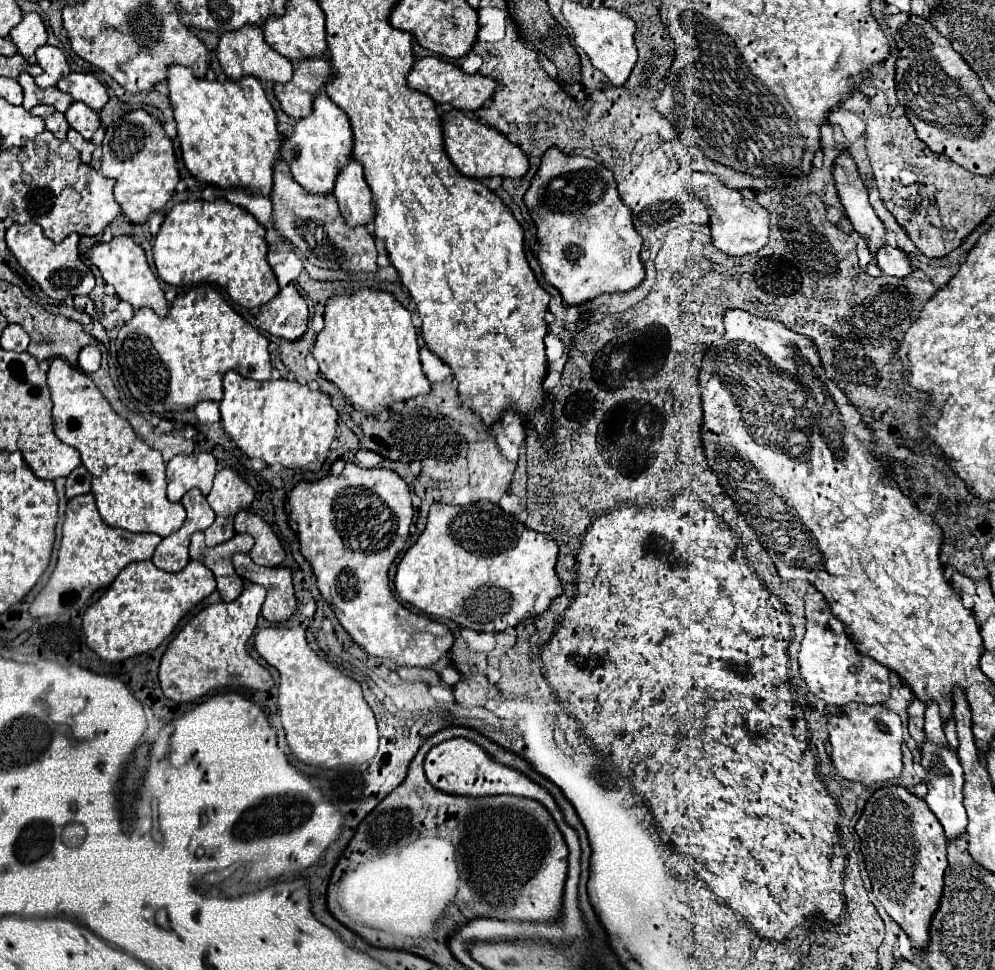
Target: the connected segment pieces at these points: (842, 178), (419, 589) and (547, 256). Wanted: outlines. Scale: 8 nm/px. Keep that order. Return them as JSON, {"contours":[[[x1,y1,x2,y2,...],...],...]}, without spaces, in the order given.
{"contours":[[[843,152,837,158,833,176,835,176,837,194,847,212,847,218,851,220,851,224,859,232,859,236,863,236,867,240,869,252,875,258,879,248,883,244,887,244,885,242,885,226,881,224,875,210,871,208,869,198,867,198,867,188,857,172,853,158,847,152]],[[435,502,429,510,427,526,419,540,405,552,397,566,395,588,401,600,415,606,419,612,449,618,463,628,477,632,503,632,527,618,543,614,551,600,563,594,555,572,559,548,557,542,535,530,529,530,515,516,503,512,491,502,477,502,475,506,449,506]],[[549,148,535,178,531,180,529,190,525,192,523,202,537,226,537,258,543,268,545,280,559,290,565,304,579,306,601,294,629,292,643,282,645,268,639,258,643,240,633,226,631,210,621,202,617,194,613,172,607,170,603,164,583,156,565,156,557,148]]]}

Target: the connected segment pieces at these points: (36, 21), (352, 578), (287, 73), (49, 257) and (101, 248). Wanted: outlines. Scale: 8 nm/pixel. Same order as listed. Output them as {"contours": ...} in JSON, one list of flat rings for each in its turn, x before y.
{"contours":[[[37,12,25,14,23,20,11,30,9,36,15,42,19,54,25,56,25,60,29,60,31,64,35,60,35,50,39,46,47,44,47,30,45,30,45,24]],[[345,464,341,474,329,474,317,482,299,482,291,494,291,518,299,524,301,554,311,564,317,588,323,598,331,604,341,626,369,656,381,656,397,666,417,666,431,668,443,656,449,656,453,646,453,634,445,624,431,622,429,618,407,610,397,602,389,588,389,566,397,554,405,548,409,538,409,528,413,522,411,492,407,482,387,468,365,470,355,464]],[[243,26,241,30,223,34,219,40,217,58,221,62,221,68,231,80,239,80,243,76,255,76,259,80,287,84,287,80,293,78,293,64,285,56,277,54,271,46,267,46,263,38,263,30,257,26]],[[27,222,27,224,9,226,5,240,13,256,19,260,21,268,41,286,41,290,49,298,63,302,65,298,73,298,77,294,89,294,95,288,93,272,79,258,79,234,71,234,63,242,55,244,43,234,39,224]],[[117,236,107,244,95,244,87,256,99,268,103,280,115,288,115,292,121,300,129,302,135,310,149,306,151,310,157,312,157,316,167,316,169,306,167,306,167,300,159,286,159,280,151,272,143,248,139,244,135,244,131,236]]]}

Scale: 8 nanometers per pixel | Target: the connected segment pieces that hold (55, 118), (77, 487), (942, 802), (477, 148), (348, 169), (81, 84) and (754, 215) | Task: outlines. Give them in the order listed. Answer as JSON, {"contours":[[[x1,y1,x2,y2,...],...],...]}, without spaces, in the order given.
{"contours":[[[41,104,41,106,35,106,35,108,31,110,31,114,43,118,47,130,53,132,55,138,65,140,65,134,67,134,67,130,69,130,69,124,67,124,67,120,65,120,65,116,63,116,61,112,57,112,53,106]],[[77,466,77,470,73,470,67,476,67,486,65,486,65,496,67,498,75,498,79,494,87,494,91,492,91,474,85,466]],[[927,740,921,750,921,764,929,774,929,780,927,780,929,794,927,794,925,802,931,808,931,812,937,816,937,820,941,822,941,826,945,830,945,838,955,840,955,838,963,836,965,826,967,826,967,814,965,814,965,806,963,806,963,768,959,764,957,754,951,752,949,746,937,746]],[[451,110,445,112,443,118,443,132,445,132,445,150,451,158,451,162,469,178,523,178,529,170,529,158,527,154,507,140,499,130,481,124,479,120,471,120,465,116,465,112]],[[351,158,351,162,339,174,335,184,335,198,347,226,367,226,373,220,373,194,363,178,363,168,355,158]],[[69,74,57,83,59,90,71,94,73,100,85,102,99,112,107,104,107,90,93,74]],[[693,172,689,180,689,188,707,206,711,242,721,252,729,256,745,256,745,254,753,254,755,250,761,250,769,242,769,214,751,196,745,196,737,190,723,186,713,174,707,172]]]}

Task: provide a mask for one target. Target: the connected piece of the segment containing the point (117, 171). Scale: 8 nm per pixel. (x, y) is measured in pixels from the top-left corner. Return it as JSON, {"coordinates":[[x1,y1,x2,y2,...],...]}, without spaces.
{"coordinates":[[145,110,129,112,107,126,103,138,101,172,103,176,117,180,115,200,133,224,145,224,149,214,159,212,173,196,179,182,173,144,165,134,163,124]]}

